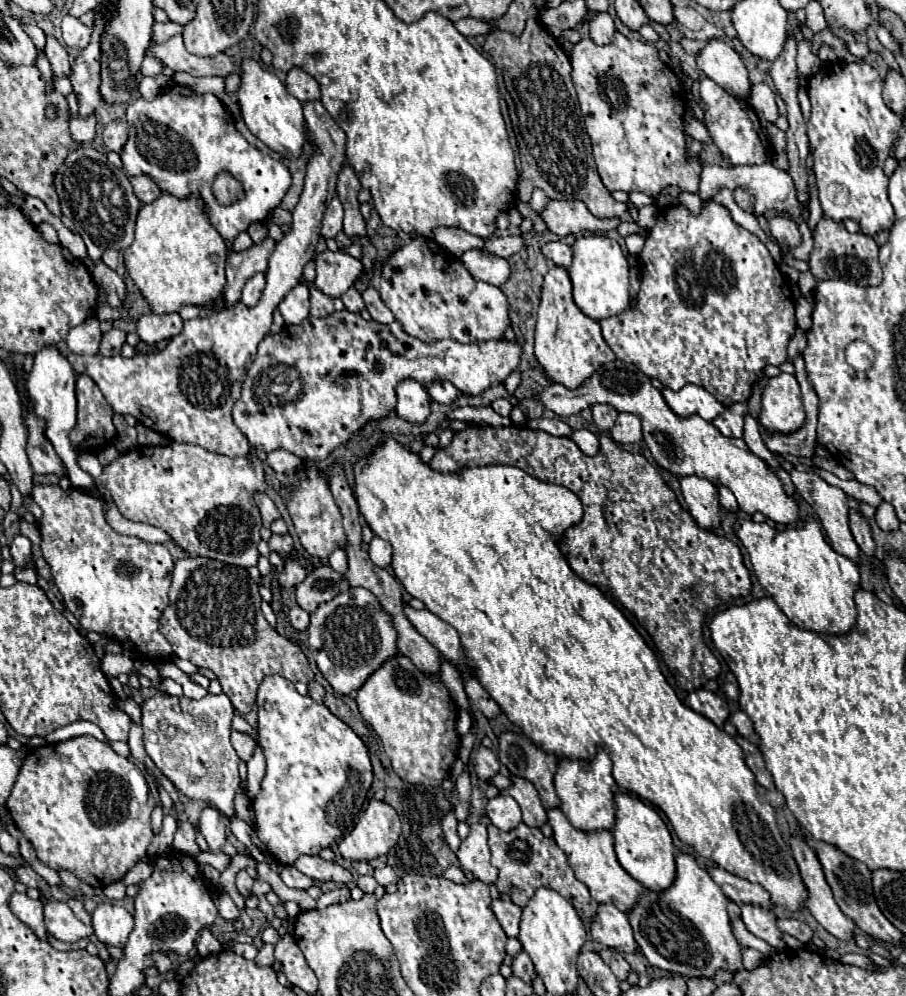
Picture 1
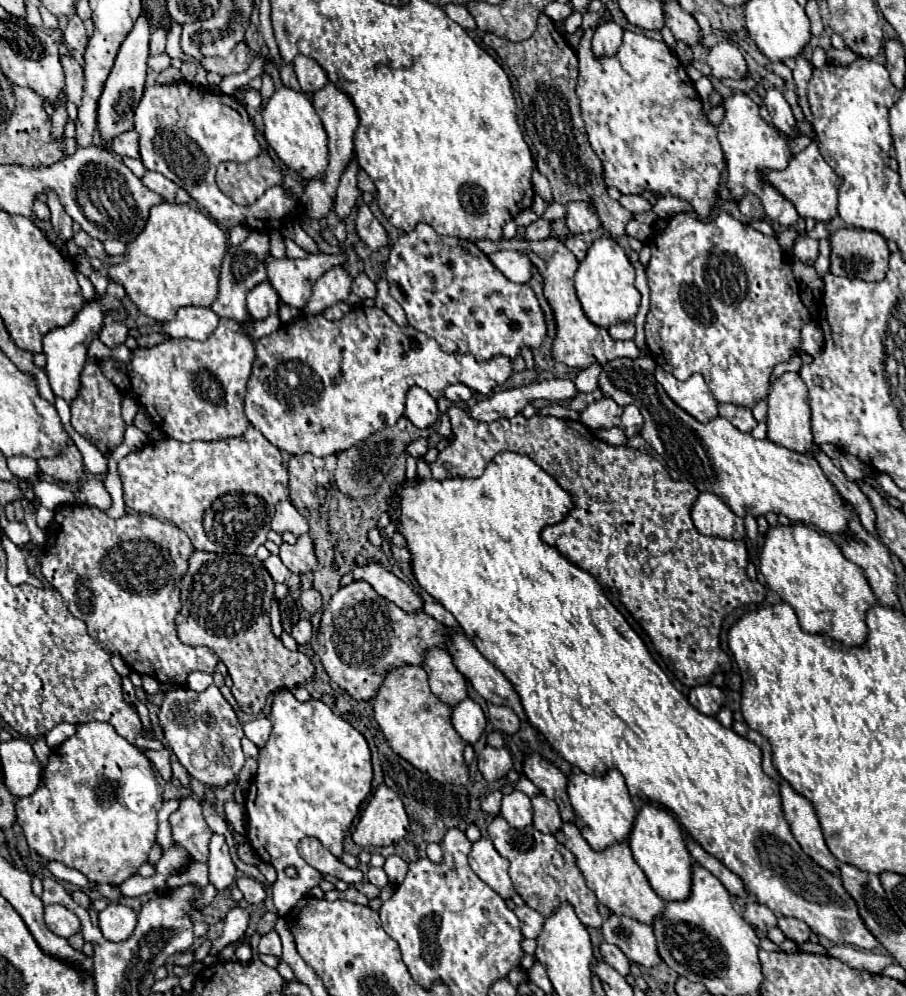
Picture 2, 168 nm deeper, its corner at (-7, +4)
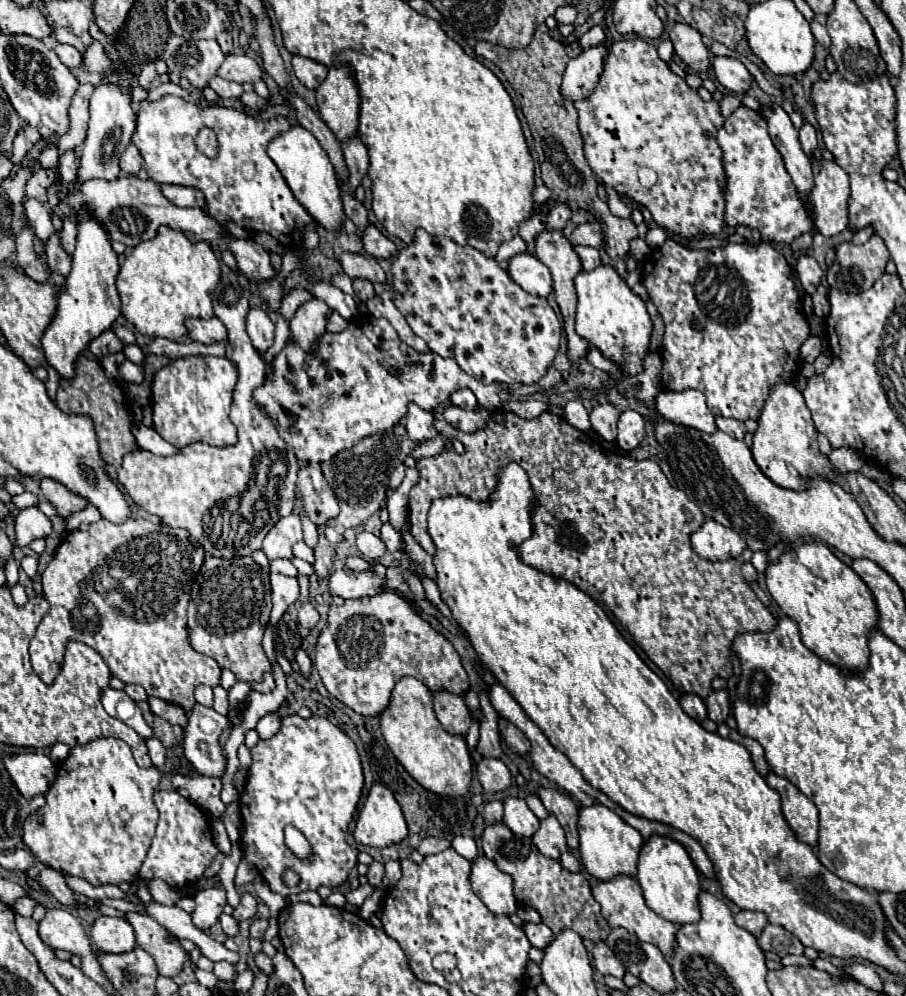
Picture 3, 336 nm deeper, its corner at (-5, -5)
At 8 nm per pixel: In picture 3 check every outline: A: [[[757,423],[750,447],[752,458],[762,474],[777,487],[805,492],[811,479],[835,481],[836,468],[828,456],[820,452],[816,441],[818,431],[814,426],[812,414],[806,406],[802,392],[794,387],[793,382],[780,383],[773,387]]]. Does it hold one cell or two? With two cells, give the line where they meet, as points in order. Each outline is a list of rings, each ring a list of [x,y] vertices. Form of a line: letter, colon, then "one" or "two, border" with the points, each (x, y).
A: one

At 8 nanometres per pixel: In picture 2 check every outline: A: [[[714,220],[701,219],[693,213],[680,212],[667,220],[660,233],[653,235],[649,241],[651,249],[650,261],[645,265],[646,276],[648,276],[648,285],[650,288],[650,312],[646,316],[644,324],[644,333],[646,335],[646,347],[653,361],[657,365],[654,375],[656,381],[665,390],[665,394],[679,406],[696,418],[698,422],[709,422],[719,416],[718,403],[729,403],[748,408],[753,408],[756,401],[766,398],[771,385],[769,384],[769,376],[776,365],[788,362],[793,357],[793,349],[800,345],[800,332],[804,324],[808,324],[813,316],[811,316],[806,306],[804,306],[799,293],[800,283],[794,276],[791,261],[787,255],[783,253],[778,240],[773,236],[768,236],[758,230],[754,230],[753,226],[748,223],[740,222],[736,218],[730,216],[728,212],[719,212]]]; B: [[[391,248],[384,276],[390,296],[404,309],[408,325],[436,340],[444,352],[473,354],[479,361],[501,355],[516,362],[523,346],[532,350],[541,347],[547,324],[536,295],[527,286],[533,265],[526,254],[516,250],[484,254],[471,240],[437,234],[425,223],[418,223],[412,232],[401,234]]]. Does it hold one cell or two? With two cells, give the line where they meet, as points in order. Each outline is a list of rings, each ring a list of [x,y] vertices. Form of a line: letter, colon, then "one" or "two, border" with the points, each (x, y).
A: two, border (657, 367), (682, 380), (694, 372), (699, 373), (717, 403)
B: two, border (487, 254), (488, 260), (505, 277), (514, 282), (526, 283)

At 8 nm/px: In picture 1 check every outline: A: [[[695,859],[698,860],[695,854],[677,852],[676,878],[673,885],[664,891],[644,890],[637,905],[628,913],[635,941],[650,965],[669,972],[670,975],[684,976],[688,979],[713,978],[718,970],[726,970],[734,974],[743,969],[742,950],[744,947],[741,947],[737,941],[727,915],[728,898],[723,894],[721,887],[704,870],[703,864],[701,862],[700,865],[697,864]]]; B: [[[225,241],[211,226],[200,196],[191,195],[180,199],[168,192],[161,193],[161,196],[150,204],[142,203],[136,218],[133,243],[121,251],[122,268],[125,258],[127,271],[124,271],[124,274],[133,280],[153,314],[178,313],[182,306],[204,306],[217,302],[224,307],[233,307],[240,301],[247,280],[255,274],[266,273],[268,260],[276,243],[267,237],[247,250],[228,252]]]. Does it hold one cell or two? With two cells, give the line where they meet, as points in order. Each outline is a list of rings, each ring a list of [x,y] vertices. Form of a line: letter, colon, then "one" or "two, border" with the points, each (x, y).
A: one
B: two, border (228, 252), (224, 265), (225, 284), (218, 299), (219, 301)

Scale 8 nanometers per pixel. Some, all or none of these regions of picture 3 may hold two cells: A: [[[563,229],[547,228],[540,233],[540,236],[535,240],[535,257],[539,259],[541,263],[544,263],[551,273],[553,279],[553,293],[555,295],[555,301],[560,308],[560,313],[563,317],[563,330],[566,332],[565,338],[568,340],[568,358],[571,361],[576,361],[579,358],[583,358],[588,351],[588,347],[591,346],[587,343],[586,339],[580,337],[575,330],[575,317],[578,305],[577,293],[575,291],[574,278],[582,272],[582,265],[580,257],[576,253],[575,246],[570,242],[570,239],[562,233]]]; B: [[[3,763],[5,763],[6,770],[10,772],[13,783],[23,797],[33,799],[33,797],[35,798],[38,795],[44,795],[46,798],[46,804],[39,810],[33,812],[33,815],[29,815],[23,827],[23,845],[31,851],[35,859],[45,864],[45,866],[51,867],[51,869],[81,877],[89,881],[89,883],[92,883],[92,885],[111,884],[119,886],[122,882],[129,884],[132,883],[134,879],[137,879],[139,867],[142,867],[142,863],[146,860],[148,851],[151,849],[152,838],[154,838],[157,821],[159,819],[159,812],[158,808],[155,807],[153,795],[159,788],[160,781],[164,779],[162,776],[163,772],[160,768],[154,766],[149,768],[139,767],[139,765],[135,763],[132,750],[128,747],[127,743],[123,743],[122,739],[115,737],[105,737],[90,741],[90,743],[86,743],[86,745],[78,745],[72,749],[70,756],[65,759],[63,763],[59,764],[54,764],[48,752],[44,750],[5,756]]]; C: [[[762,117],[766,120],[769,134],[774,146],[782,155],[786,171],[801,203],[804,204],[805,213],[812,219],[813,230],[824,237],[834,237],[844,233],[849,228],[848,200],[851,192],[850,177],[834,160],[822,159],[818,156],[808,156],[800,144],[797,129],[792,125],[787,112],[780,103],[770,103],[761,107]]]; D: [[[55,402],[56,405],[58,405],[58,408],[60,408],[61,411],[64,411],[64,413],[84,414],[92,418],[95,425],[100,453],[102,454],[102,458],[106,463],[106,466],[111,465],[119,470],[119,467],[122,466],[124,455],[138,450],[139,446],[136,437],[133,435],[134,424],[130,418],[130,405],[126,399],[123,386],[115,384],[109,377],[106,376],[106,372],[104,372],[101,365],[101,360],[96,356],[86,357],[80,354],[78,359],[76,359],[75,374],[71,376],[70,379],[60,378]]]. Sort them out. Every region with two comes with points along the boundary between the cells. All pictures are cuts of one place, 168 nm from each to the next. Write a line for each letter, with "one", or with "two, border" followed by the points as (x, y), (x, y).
A: one
B: two, border (57, 764), (57, 775), (44, 795)
C: two, border (812, 157), (810, 161), (813, 187), (808, 195), (812, 218)
D: one

